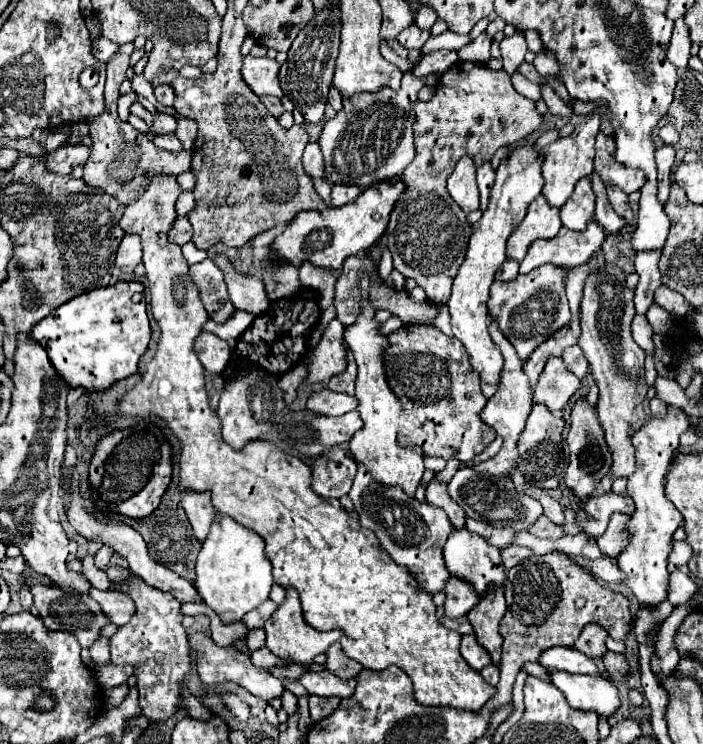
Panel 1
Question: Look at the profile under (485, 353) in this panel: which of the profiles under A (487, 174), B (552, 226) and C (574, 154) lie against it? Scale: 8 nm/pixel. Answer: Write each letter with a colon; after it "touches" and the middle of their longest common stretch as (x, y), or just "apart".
A: touches (490, 191)
B: touches (519, 223)
C: touches (541, 172)

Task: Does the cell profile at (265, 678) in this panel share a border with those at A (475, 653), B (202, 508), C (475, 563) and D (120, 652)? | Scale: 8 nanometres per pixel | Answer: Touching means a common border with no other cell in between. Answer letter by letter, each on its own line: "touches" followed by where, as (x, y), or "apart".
A: apart
B: apart
C: apart
D: touches (191, 649)

